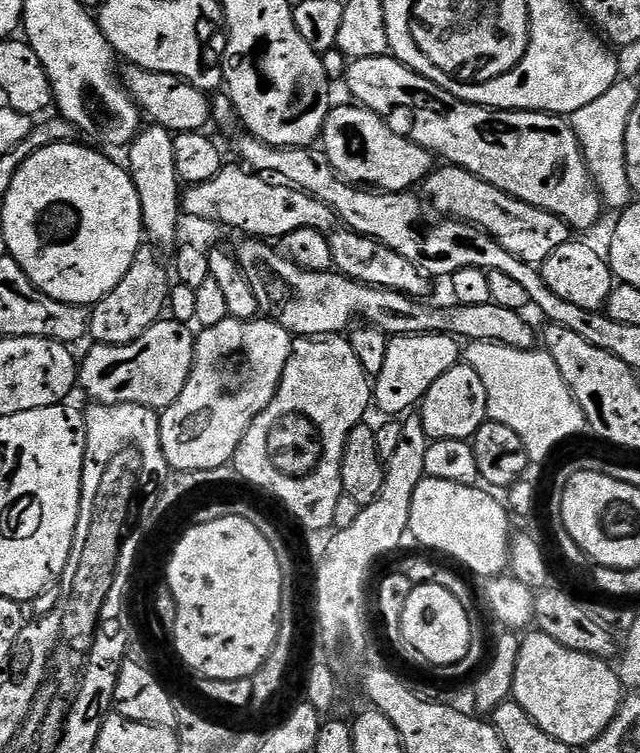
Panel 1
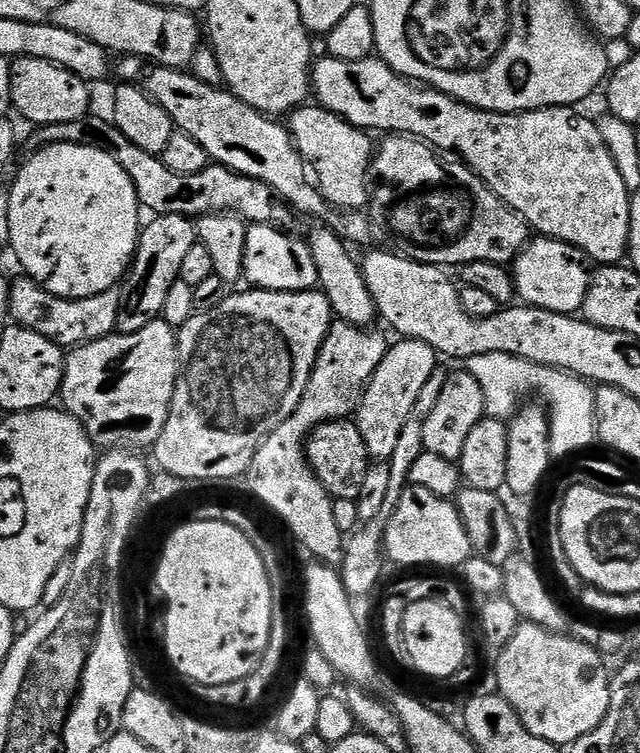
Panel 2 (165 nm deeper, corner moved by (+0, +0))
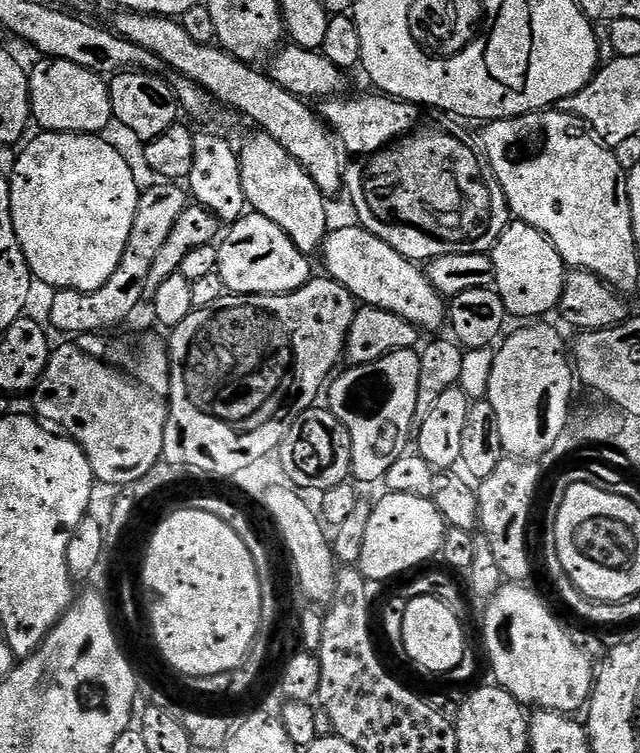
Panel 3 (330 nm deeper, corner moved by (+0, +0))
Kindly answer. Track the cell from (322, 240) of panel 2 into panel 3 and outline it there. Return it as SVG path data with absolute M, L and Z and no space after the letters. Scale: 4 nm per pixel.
M259 130L253 131L253 133L253 136L238 148L240 169L242 170L242 190L248 199L248 208L255 215L270 218L270 222L277 224L290 238L290 242L294 242L294 246L298 246L298 250L305 256L315 257L315 252L317 255L323 249L324 237L330 231L330 223L328 224L329 201L320 193L318 186L314 186L314 178L310 178L310 174L306 174L304 167L294 158L290 158L290 154L286 154L286 150L282 150L282 146L278 146L278 142L274 142L274 138L270 138Z

